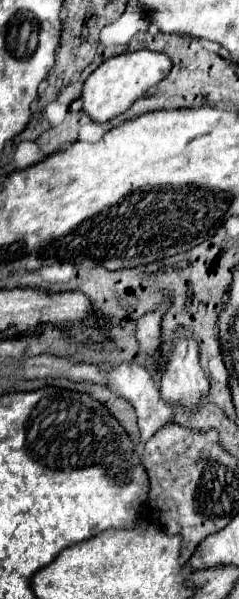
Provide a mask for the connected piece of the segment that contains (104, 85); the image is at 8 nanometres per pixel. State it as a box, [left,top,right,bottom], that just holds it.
[83,50,171,122]

